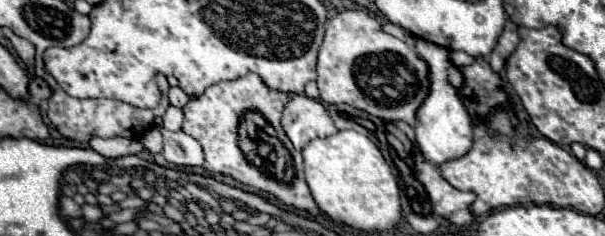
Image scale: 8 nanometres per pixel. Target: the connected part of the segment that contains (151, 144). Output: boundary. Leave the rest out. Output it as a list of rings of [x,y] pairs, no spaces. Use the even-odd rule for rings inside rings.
[[[150,127],[150,129],[142,135],[142,145],[144,145],[152,155],[162,153],[162,135],[160,135],[160,131],[158,131],[156,127]]]

